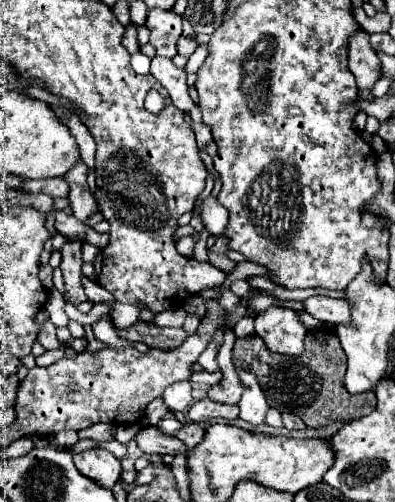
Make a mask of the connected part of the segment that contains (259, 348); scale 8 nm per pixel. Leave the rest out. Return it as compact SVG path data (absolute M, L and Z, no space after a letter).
M313 329L307 333L305 337L305 351L297 357L287 357L287 355L279 355L279 353L271 353L265 345L263 339L259 339L257 335L249 335L249 337L237 337L235 345L233 345L233 363L237 369L249 369L251 373L255 373L265 399L271 407L275 407L281 413L295 413L299 415L307 427L319 429L327 423L335 423L335 421L355 421L359 417L365 417L367 413L371 413L375 409L375 393L361 393L361 395L349 395L343 387L343 375L347 369L347 357L339 345L339 339L333 331L325 331L325 329Z

